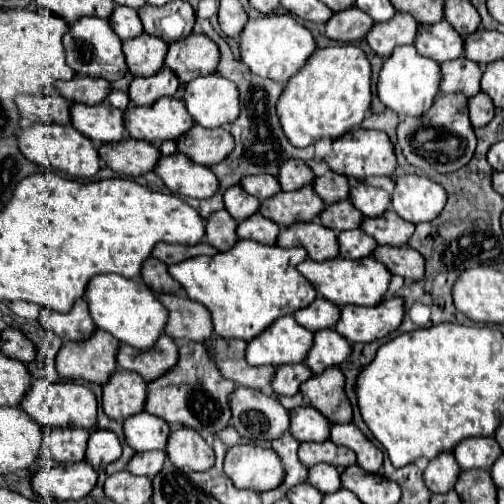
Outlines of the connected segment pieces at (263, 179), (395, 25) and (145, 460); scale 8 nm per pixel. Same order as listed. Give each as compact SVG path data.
M246 176L240 186L258 200L268 200L282 190L274 176Z
M398 12L392 20L384 24L374 24L372 32L368 32L366 36L366 42L380 58L386 58L392 56L394 48L404 44L414 44L418 28L420 24L416 24L412 16L404 16Z
M152 450L152 452L144 452L144 454L134 454L134 458L128 462L128 472L136 474L136 476L148 476L154 478L166 460L166 452L164 450Z

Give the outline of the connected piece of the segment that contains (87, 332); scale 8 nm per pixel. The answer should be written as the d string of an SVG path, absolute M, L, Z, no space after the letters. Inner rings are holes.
M76 300L72 312L60 314L48 308L40 308L40 322L62 340L88 340L96 332L96 324L90 318L86 300Z

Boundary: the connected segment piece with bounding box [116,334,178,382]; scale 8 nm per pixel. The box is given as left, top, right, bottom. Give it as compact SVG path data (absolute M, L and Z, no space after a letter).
M166 334L160 336L156 348L150 348L148 352L140 352L122 344L118 348L116 362L118 368L138 372L146 382L152 382L158 376L164 376L164 372L168 372L170 368L174 368L174 364L178 364L178 346Z

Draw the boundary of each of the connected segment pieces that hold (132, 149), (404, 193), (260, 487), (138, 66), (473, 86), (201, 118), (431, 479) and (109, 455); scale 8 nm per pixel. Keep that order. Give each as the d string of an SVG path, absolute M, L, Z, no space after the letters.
M126 138L120 144L102 144L98 152L108 168L128 178L138 178L152 172L162 158L154 144L144 144L142 140L132 138Z
M402 176L396 178L396 190L392 194L392 210L412 222L432 222L440 216L446 206L446 190L428 180L426 176Z
M232 446L224 460L224 472L236 484L254 492L268 492L284 482L284 468L274 450L262 446Z
M146 32L136 40L126 40L122 48L132 76L154 76L162 70L164 58L168 54L168 44L156 36L148 36Z
M460 56L460 60L452 60L448 64L442 64L442 92L444 94L464 94L466 98L472 98L480 92L480 78L482 68L478 64L472 64L472 60Z
M220 74L192 80L184 86L182 98L190 116L204 128L220 128L240 116L240 92Z
M438 456L430 460L428 468L424 470L424 482L432 494L448 494L456 486L456 478L460 474L460 466L456 464L454 456Z
M96 430L90 434L86 462L92 464L92 468L100 470L100 466L116 462L120 456L122 456L122 444L114 432Z

